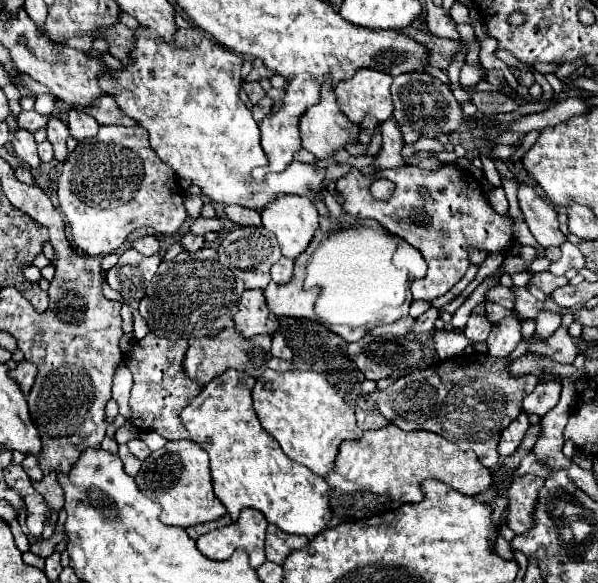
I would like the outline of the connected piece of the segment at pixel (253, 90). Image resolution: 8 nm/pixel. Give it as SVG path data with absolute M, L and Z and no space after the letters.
M255 81L255 83L243 83L243 89L245 89L245 93L249 95L249 99L251 99L251 103L257 103L259 99L263 99L265 97L265 91L263 91L263 87Z

